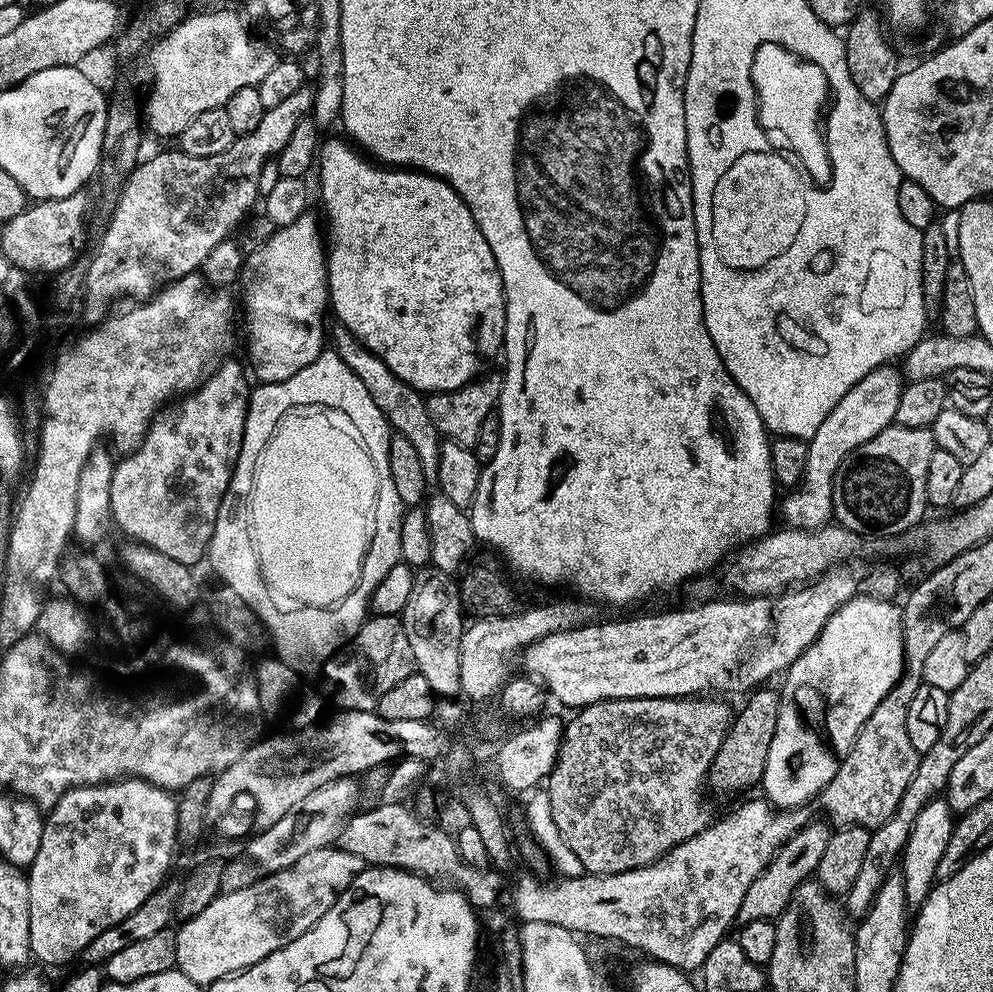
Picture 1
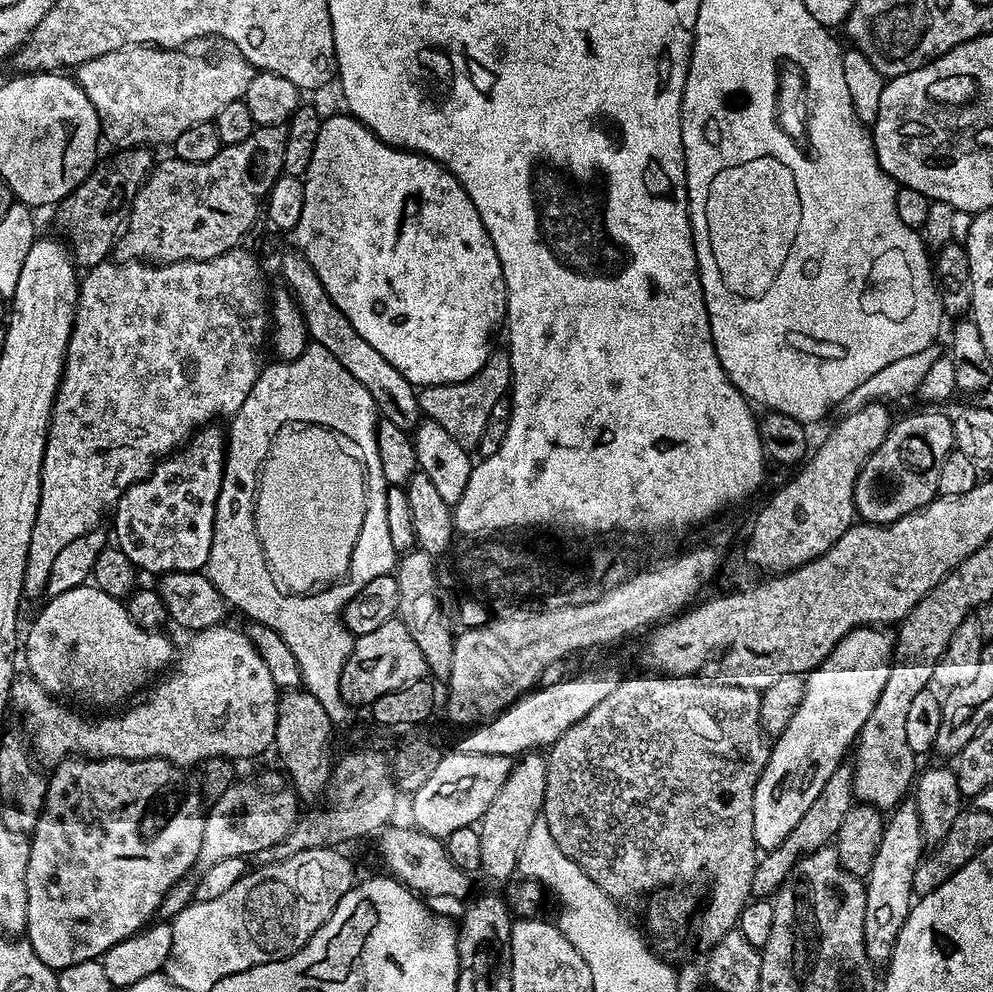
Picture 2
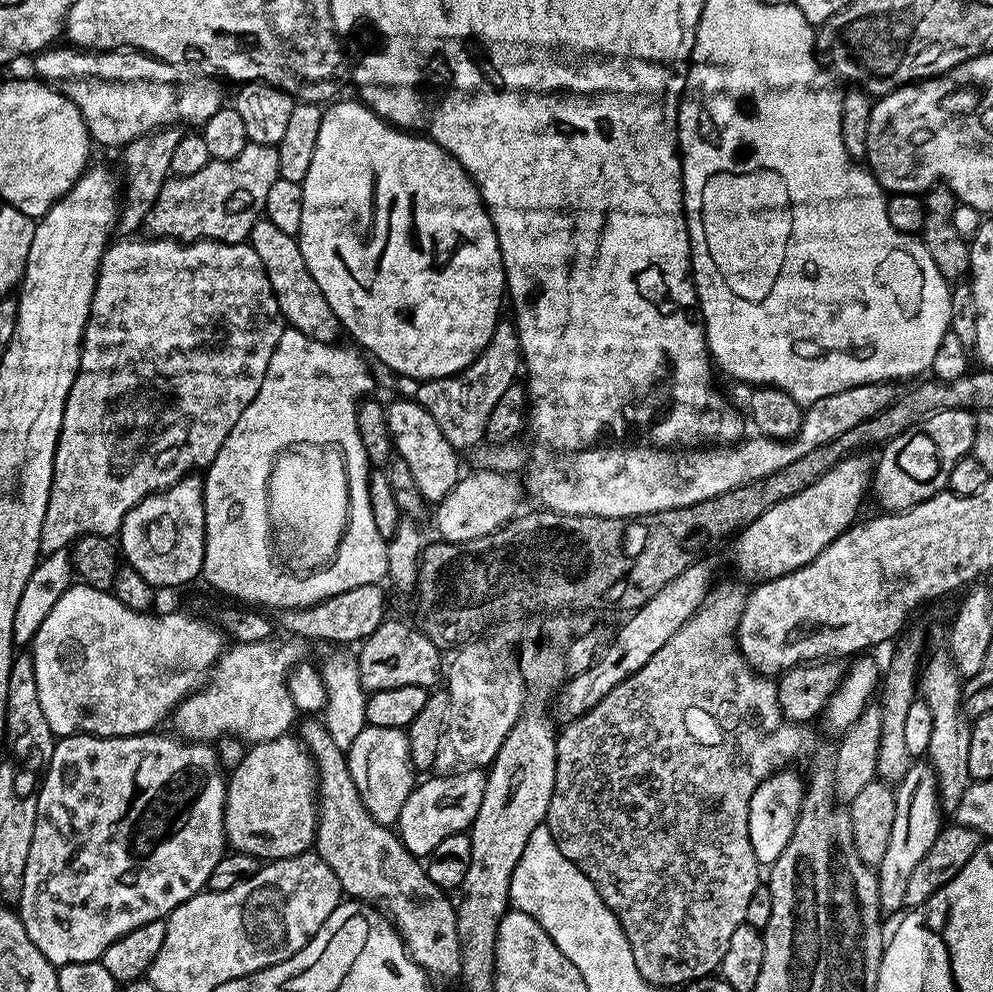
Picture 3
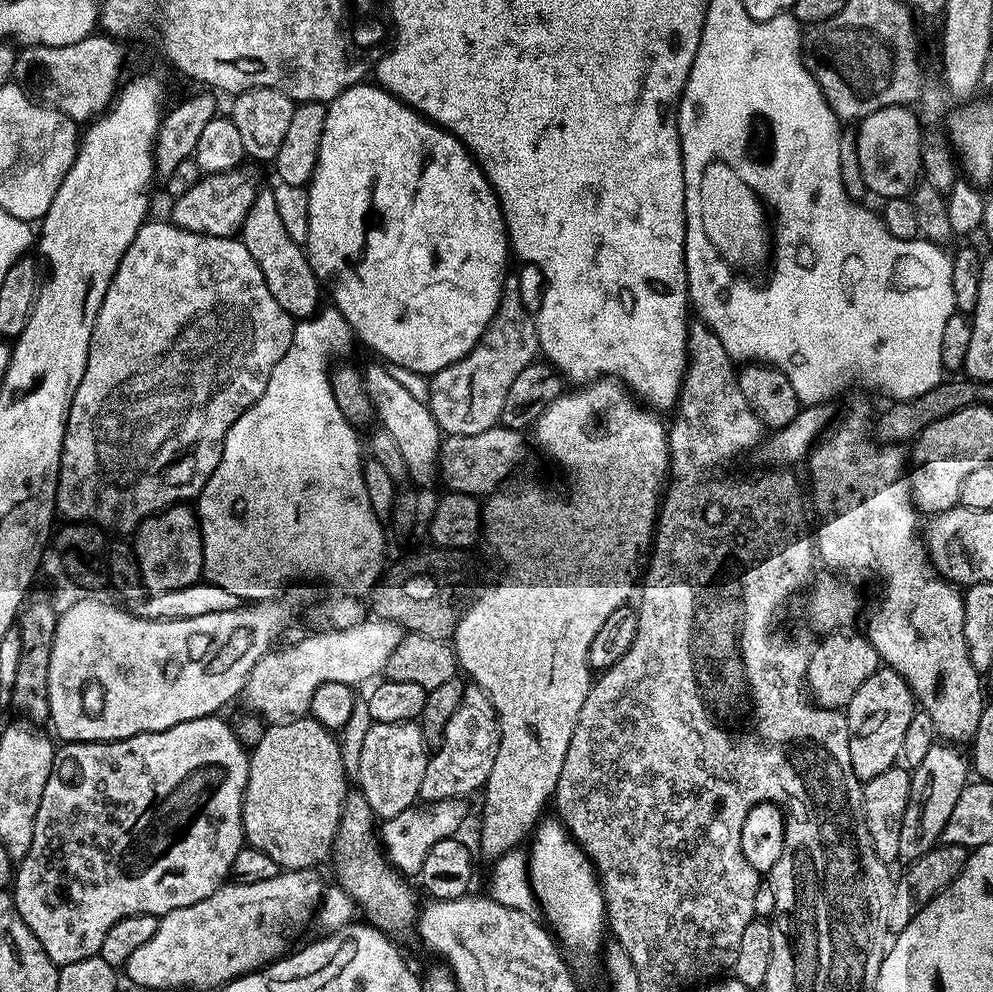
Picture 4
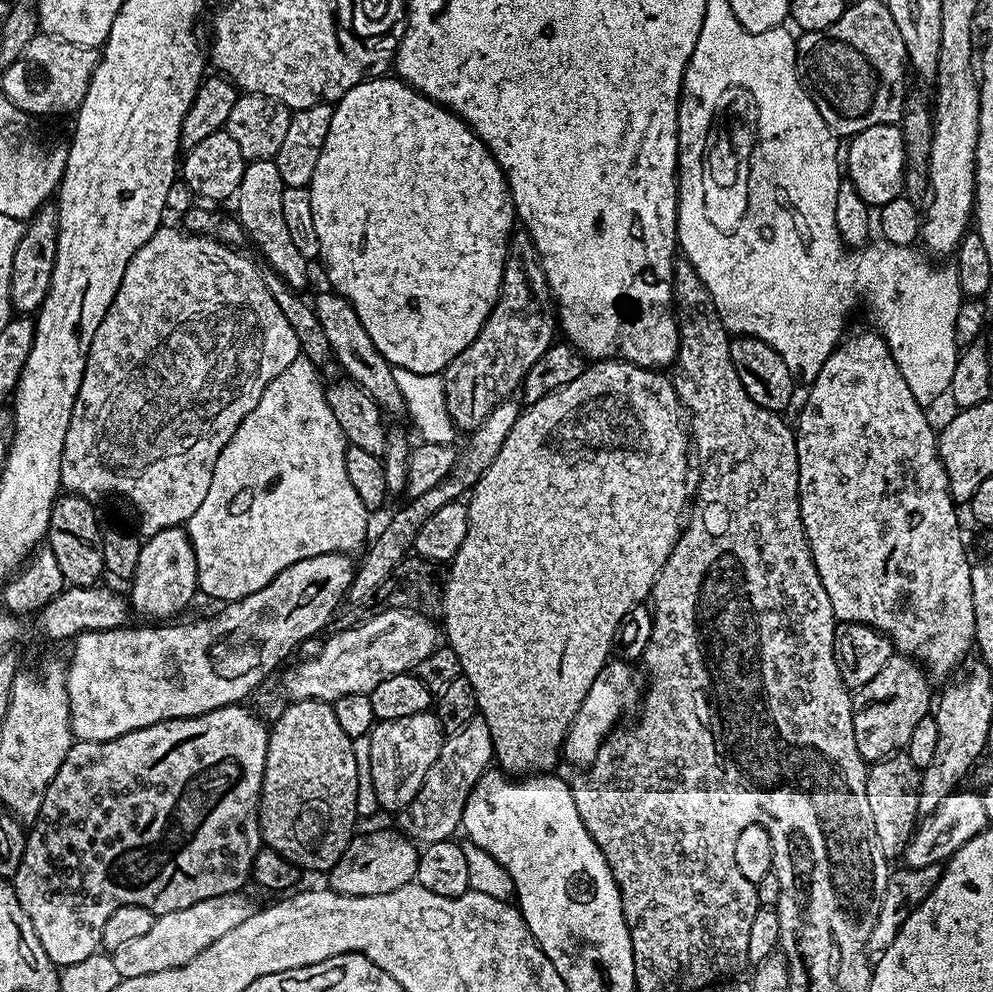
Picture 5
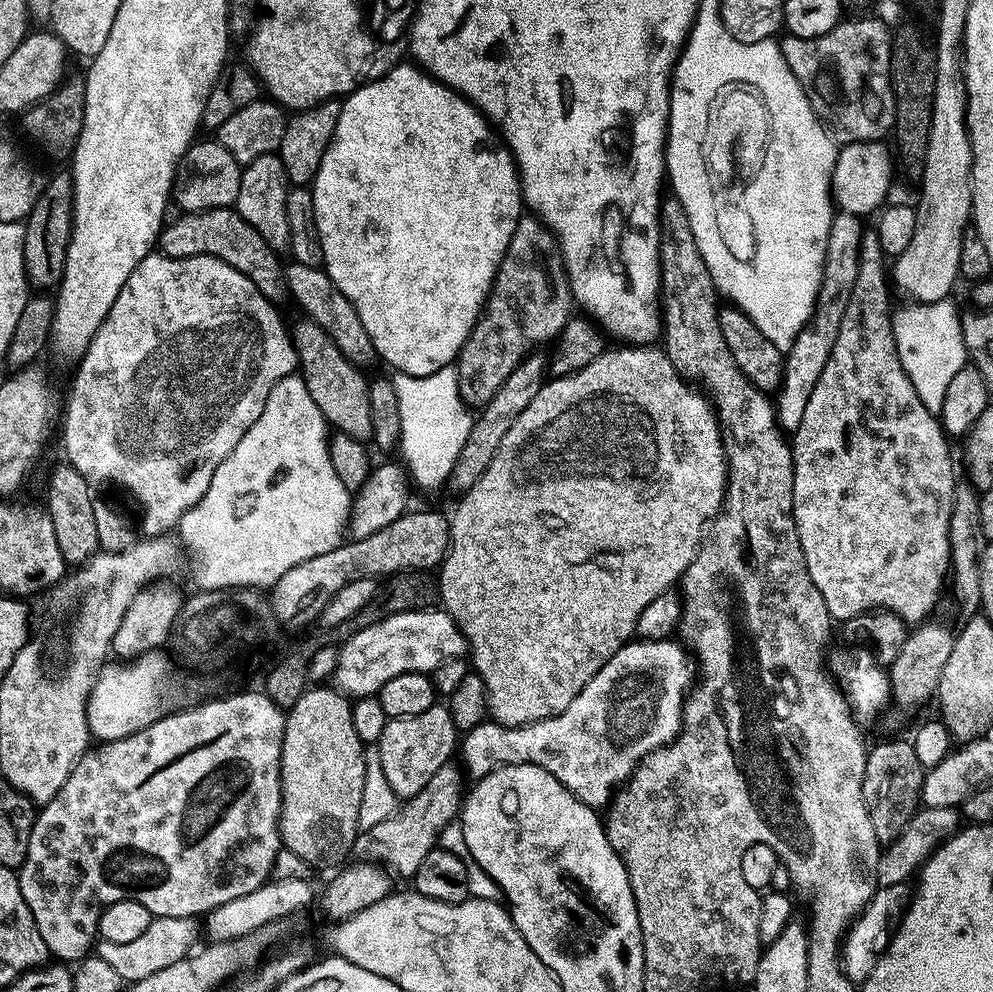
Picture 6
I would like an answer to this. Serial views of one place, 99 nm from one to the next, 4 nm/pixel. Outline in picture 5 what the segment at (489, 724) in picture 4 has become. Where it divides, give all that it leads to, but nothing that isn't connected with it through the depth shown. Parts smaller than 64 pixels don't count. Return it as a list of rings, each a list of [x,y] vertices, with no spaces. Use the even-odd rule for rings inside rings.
[[[477,714],[462,726],[462,730],[445,739],[438,758],[434,758],[434,766],[426,770],[426,778],[418,794],[395,817],[395,827],[420,846],[453,839],[463,825],[464,807],[466,798],[470,798],[470,790],[489,771],[493,760],[490,730],[483,716]]]

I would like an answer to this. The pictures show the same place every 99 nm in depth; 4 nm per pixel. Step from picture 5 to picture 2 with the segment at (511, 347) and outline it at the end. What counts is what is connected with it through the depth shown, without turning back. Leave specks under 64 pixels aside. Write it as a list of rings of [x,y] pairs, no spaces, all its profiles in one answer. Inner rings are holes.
[[[496,350],[488,357],[482,370],[478,370],[478,374],[462,382],[429,384],[421,387],[418,392],[420,411],[427,419],[438,422],[438,426],[442,426],[442,430],[446,430],[446,434],[450,434],[450,438],[458,442],[458,446],[476,450],[480,446],[482,430],[486,430],[486,418],[490,418],[490,410],[494,410],[495,404],[509,395],[511,386],[510,358],[507,351]]]

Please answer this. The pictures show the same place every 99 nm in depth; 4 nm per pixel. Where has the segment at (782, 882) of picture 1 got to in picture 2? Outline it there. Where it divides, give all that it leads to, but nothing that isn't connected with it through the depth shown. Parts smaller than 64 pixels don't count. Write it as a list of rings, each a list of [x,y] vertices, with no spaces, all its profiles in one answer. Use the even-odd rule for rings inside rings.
[[[841,762],[834,770],[834,774],[830,774],[830,782],[826,782],[826,786],[822,786],[822,791],[814,798],[810,810],[806,810],[806,814],[802,814],[798,826],[794,826],[794,830],[790,830],[790,834],[786,834],[782,846],[764,852],[757,859],[752,883],[753,897],[771,897],[780,889],[782,882],[790,874],[790,870],[794,870],[794,866],[803,856],[809,856],[811,852],[816,852],[819,848],[829,847],[835,841],[838,830],[842,826],[842,822],[846,822],[846,814],[852,809],[854,803],[852,769],[851,763]]]

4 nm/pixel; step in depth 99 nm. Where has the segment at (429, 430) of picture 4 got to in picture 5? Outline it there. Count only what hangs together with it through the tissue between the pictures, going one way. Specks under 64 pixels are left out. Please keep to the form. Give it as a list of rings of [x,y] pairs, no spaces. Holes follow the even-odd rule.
[[[335,290],[320,292],[314,299],[316,317],[322,322],[322,330],[326,330],[326,339],[330,341],[333,361],[338,365],[345,377],[352,383],[362,386],[370,398],[380,408],[381,413],[389,417],[405,415],[402,390],[398,390],[398,382],[394,382],[394,368],[388,359],[374,346],[370,334],[366,334],[366,326],[362,326],[362,318],[354,314],[354,306]]]

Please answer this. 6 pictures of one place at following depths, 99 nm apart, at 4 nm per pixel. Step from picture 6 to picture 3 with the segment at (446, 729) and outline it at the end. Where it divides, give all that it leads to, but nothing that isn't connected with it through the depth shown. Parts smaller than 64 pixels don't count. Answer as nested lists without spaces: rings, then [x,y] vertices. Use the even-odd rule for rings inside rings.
[[[365,726],[362,734],[354,738],[354,742],[346,750],[348,765],[350,766],[350,778],[354,778],[354,786],[358,786],[358,794],[370,810],[370,814],[380,824],[395,825],[402,814],[402,806],[406,806],[406,798],[410,798],[412,789],[418,783],[417,769],[412,766],[410,758],[410,742],[408,733],[403,728],[383,728],[382,726]]]

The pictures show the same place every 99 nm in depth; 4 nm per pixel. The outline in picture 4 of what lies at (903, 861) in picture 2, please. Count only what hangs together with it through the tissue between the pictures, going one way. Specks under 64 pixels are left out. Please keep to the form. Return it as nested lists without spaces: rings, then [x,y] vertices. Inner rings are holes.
[[[937,742],[930,746],[922,762],[918,762],[918,766],[911,769],[910,794],[906,802],[906,814],[902,817],[902,831],[898,841],[901,861],[911,862],[922,858],[922,854],[941,843],[946,822],[950,822],[954,805],[970,782],[970,760],[960,751],[961,749],[951,742]]]

